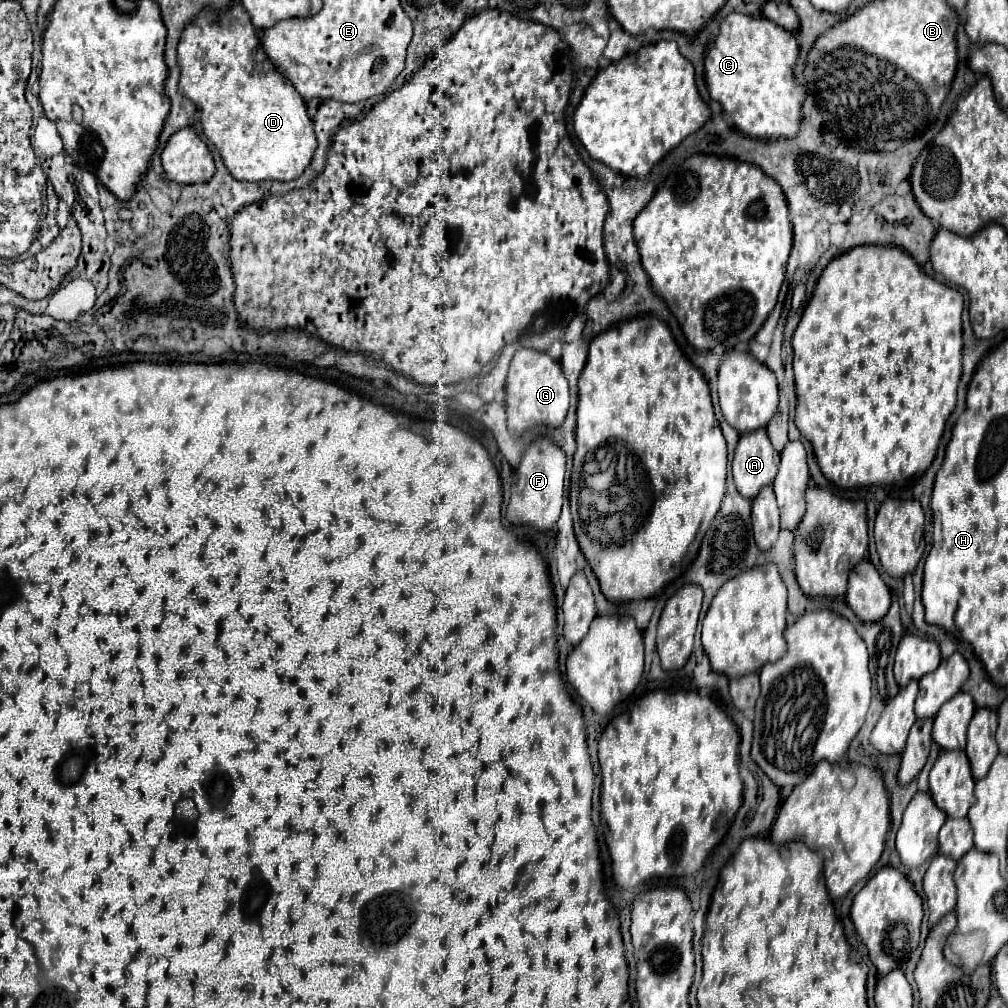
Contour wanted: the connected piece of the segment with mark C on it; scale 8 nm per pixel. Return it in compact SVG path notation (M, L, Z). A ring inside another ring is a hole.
M742 13L728 15L714 43L706 51L706 83L710 97L720 101L736 127L758 139L792 139L802 123L806 91L794 79L800 45L792 31L764 19Z

